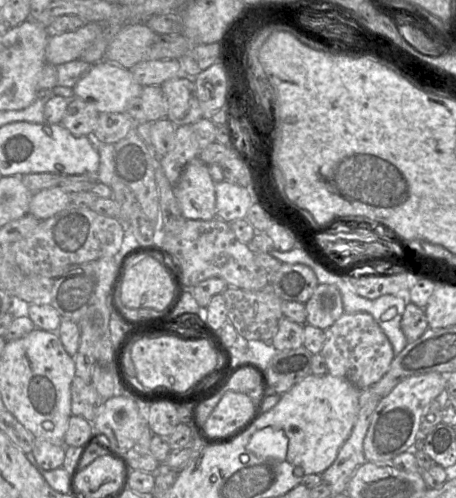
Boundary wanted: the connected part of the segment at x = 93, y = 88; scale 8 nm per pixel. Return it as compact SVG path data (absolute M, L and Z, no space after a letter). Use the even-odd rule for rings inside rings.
M103 60L75 84L73 94L90 101L100 113L123 113L142 90L129 69Z

